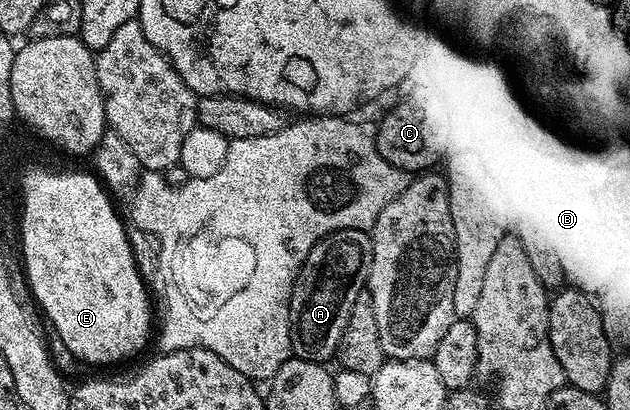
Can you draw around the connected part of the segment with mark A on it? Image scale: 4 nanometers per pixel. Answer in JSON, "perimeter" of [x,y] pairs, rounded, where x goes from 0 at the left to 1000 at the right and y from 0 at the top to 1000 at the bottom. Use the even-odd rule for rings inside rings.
{"perimeter":[[[551,568],[524,571],[498,595],[483,620],[483,641],[463,695],[463,720],[457,734],[460,771],[460,839],[465,866],[479,878],[492,878],[510,888],[532,876],[533,841],[543,820],[543,800],[549,800],[549,780],[556,773],[556,751],[562,751],[562,732],[581,698],[581,610],[563,590],[563,578]]]}

